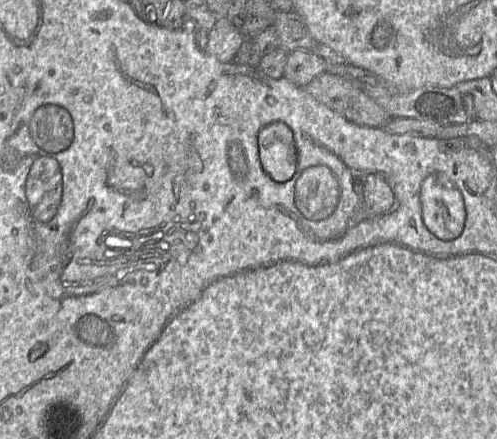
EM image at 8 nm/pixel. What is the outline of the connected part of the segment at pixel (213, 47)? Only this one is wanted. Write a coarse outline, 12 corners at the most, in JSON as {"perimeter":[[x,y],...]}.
{"perimeter":[[226,17],[209,32],[204,51],[230,63],[245,39]]}

